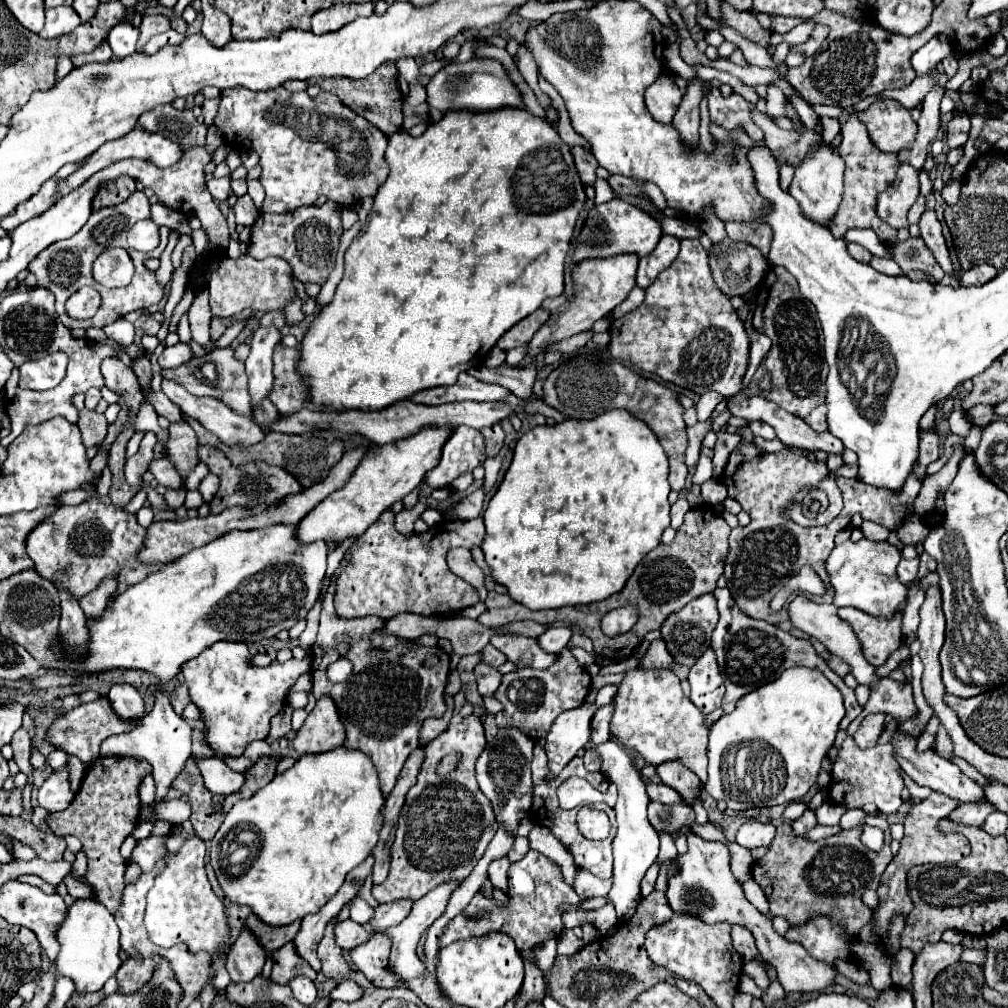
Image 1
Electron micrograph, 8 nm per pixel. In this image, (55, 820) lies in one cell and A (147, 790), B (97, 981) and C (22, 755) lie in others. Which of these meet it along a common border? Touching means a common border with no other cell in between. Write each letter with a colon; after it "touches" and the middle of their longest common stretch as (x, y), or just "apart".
A: touches (138, 787)
B: touches (106, 906)
C: apart

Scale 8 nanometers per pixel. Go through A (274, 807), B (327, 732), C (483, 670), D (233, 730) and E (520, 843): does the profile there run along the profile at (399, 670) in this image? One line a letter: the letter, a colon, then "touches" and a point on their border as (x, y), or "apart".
A: touches (372, 763)
B: touches (338, 715)
C: apart
D: touches (311, 661)
E: apart

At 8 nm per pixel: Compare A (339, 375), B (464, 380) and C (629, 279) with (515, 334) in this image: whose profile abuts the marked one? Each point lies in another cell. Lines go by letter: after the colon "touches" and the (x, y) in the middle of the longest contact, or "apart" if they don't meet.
A: touches (515, 324)
B: apart
C: touches (537, 330)

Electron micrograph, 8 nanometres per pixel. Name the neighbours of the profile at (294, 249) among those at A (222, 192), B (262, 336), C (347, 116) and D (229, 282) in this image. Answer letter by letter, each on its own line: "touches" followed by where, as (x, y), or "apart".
A: apart
B: apart
C: touches (288, 212)
D: touches (272, 256)

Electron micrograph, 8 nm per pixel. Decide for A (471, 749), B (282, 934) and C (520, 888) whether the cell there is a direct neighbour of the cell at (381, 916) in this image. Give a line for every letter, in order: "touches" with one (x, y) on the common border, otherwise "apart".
A: touches (397, 899)
B: apart
C: apart

